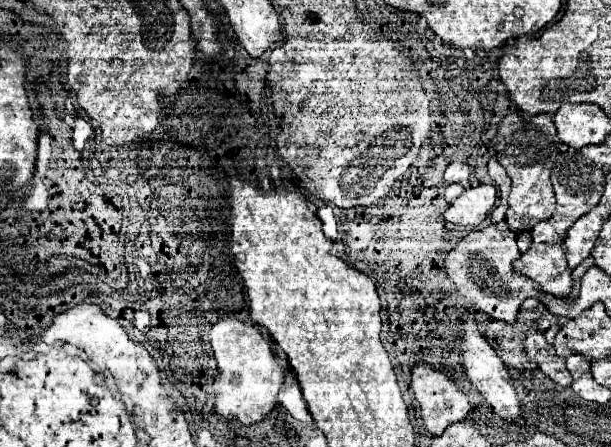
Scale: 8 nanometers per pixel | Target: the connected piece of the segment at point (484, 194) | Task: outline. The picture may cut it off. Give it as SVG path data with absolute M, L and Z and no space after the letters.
M478 185L466 189L444 213L448 223L460 227L478 227L496 205L496 189L492 185Z

